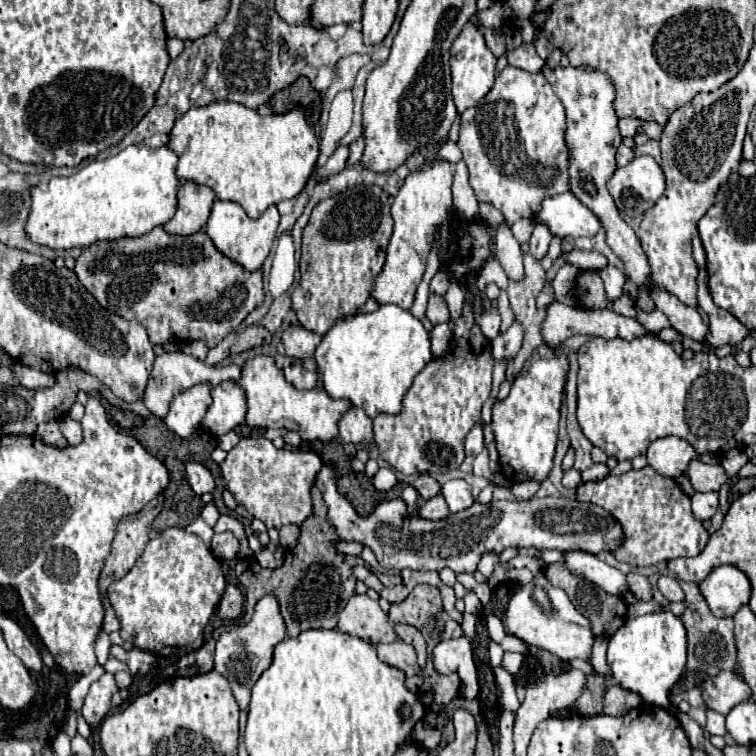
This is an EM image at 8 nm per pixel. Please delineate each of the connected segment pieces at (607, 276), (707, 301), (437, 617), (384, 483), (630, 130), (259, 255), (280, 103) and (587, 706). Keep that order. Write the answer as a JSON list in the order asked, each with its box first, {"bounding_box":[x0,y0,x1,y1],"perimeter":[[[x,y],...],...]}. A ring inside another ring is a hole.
[{"bounding_box":[599,265,625,301],"perimeter":[[[609,265],[609,267],[601,269],[601,271],[599,271],[599,275],[601,275],[601,279],[603,279],[603,285],[605,285],[607,297],[609,297],[611,301],[619,299],[619,297],[623,295],[623,283],[625,283],[623,273],[621,273],[617,267]]]},{"bounding_box":[697,271,749,345],"perimeter":[[[699,271],[699,293],[697,293],[697,305],[707,313],[709,317],[708,342],[725,342],[729,345],[739,343],[743,337],[749,335],[747,327],[739,323],[729,311],[717,307],[709,295],[707,289],[707,271]]]},{"bounding_box":[389,585,463,651],"perimeter":[[[417,585],[405,601],[393,603],[389,609],[389,619],[393,623],[417,627],[427,641],[427,651],[433,651],[439,641],[463,637],[461,625],[445,613],[441,595],[437,587],[431,585]]]},{"bounding_box":[373,467,397,491],"perimeter":[[[389,467],[379,469],[379,471],[377,471],[377,475],[373,477],[373,485],[375,485],[379,491],[389,491],[395,483],[397,483],[395,471],[393,471],[393,469],[389,469]]]},{"bounding_box":[618,118,642,138],"perimeter":[[[623,118],[619,119],[618,127],[622,137],[632,138],[636,134],[636,130],[642,127],[642,122],[633,118]]]},{"bounding_box":[205,201,279,271],"perimeter":[[[215,201],[209,221],[205,225],[205,233],[209,235],[209,239],[213,241],[213,245],[231,261],[235,261],[237,265],[241,265],[245,271],[259,271],[261,265],[265,263],[271,245],[273,245],[273,237],[277,231],[277,223],[279,223],[279,213],[277,207],[271,205],[267,207],[267,211],[259,217],[259,219],[249,219],[247,213],[243,211],[243,207],[239,207],[233,201]]]},{"bounding_box":[271,77,321,123],"perimeter":[[[299,77],[291,87],[275,93],[271,105],[275,113],[287,113],[295,107],[301,107],[307,121],[317,123],[321,115],[321,93],[311,87],[311,81],[307,77]]]},{"bounding_box":[571,671,605,715],"perimeter":[[[593,671],[587,675],[581,697],[571,705],[579,715],[601,715],[603,713],[603,695],[605,695],[605,675]]]}]

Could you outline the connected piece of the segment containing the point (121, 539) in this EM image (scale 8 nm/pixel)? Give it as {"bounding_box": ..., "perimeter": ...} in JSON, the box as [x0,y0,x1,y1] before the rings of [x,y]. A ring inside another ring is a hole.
{"bounding_box":[99,494,164,633],"perimeter":[[[160,494],[159,497],[150,501],[139,513],[123,517],[123,519],[119,521],[119,525],[117,525],[115,539],[113,539],[113,545],[111,545],[111,553],[109,553],[109,557],[105,559],[103,571],[101,571],[101,575],[99,575],[99,591],[101,591],[103,605],[105,605],[105,619],[103,619],[103,631],[105,631],[105,633],[113,633],[113,631],[119,631],[119,629],[121,629],[121,625],[119,625],[119,621],[117,621],[117,617],[115,617],[115,611],[113,611],[113,607],[111,607],[111,603],[109,603],[107,587],[109,587],[113,581],[117,581],[117,579],[121,579],[123,575],[127,575],[129,569],[135,565],[137,557],[143,553],[143,549],[145,549],[145,545],[147,545],[147,541],[149,541],[151,523],[153,523],[155,517],[162,511],[163,502],[164,496]]]}

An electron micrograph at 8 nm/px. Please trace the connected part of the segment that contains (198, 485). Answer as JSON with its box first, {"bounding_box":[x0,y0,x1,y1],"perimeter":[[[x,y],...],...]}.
{"bounding_box":[185,463,215,495],"perimeter":[[[187,463],[185,467],[187,467],[187,481],[189,481],[191,489],[197,495],[203,495],[207,491],[213,491],[215,481],[213,481],[209,469],[205,469],[201,463]]]}

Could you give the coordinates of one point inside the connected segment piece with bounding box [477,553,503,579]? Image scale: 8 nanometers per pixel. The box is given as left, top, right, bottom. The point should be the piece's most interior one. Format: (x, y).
(487, 565)

